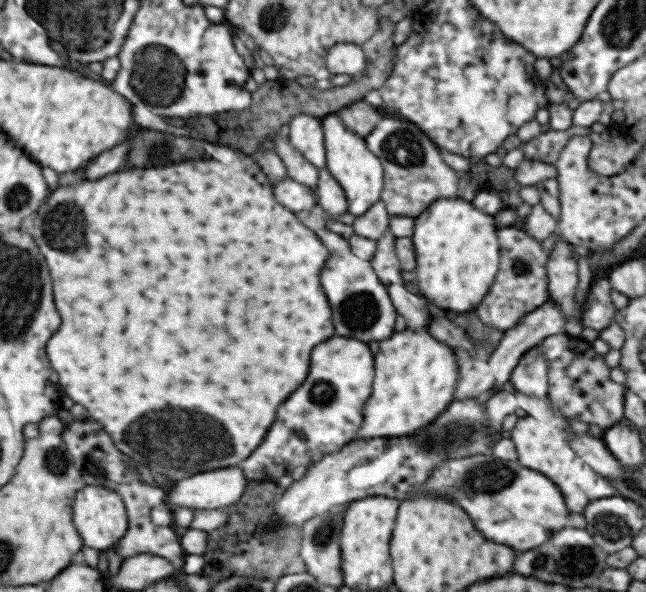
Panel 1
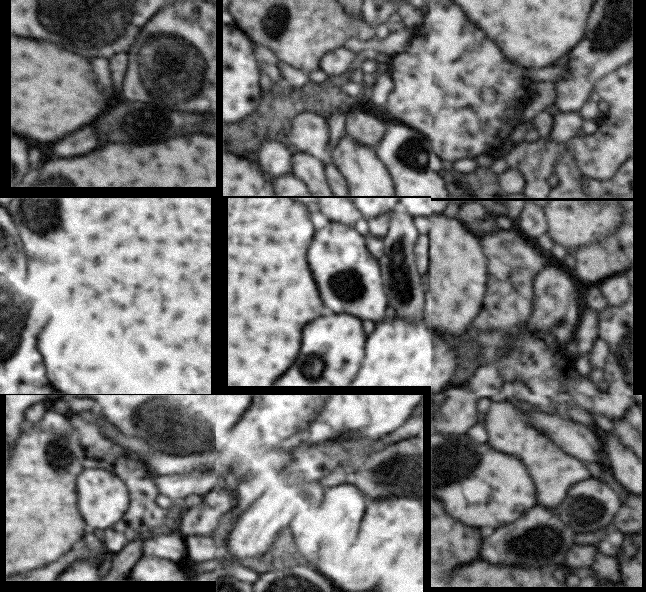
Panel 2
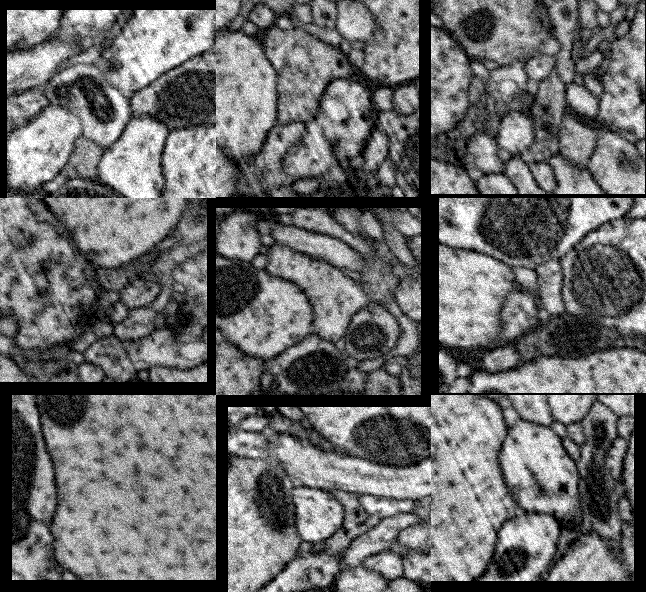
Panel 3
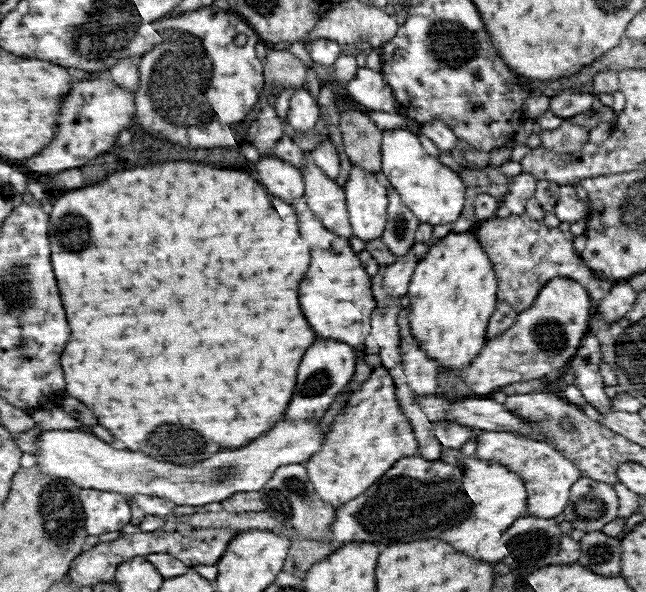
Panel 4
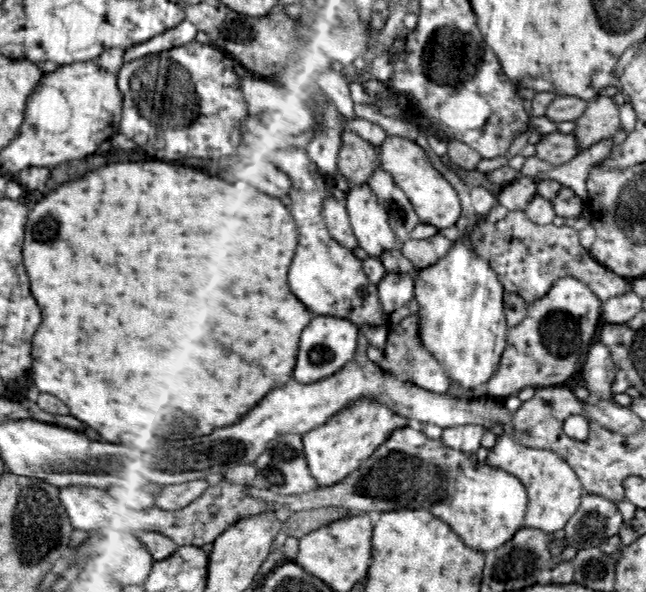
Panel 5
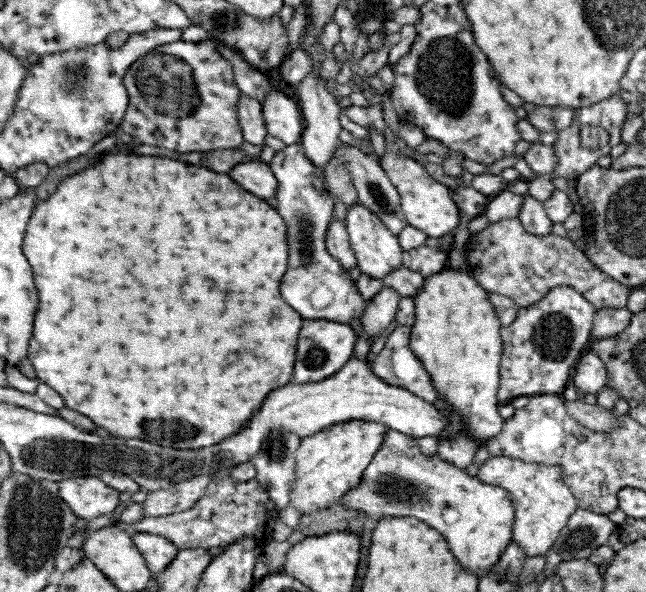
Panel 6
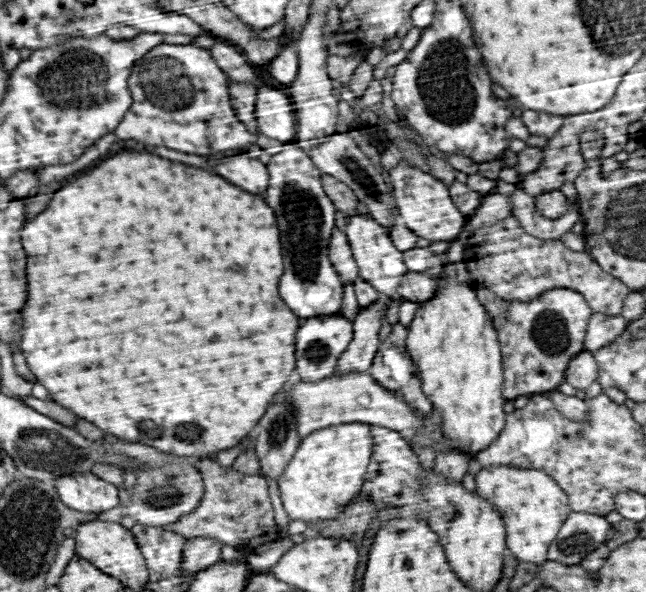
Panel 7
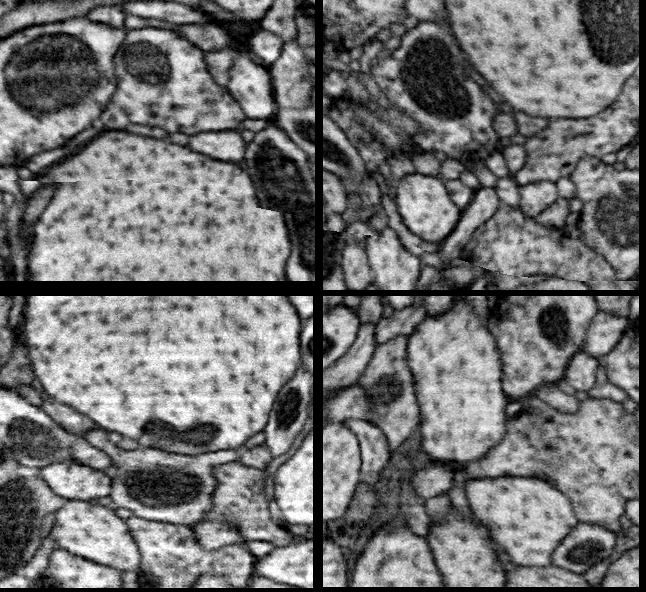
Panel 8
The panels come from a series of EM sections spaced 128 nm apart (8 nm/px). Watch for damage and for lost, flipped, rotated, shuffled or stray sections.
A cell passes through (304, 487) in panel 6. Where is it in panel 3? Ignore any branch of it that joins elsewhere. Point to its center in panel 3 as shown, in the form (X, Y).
(174, 20)

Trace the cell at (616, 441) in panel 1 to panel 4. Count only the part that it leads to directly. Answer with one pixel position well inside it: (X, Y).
(633, 476)

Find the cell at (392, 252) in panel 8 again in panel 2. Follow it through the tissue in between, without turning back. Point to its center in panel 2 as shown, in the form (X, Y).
(371, 190)

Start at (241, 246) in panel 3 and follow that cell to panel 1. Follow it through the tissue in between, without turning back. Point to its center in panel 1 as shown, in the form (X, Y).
(548, 320)

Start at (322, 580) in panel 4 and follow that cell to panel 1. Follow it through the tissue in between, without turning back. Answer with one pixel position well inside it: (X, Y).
(365, 527)

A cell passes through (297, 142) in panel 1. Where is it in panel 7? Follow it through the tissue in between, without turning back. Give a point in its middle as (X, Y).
(274, 114)

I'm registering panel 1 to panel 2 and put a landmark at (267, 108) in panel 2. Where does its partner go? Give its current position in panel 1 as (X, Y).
(256, 105)

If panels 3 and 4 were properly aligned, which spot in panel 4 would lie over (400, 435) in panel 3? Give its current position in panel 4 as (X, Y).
(186, 438)

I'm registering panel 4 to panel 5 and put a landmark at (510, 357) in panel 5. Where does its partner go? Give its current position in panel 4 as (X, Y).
(493, 357)

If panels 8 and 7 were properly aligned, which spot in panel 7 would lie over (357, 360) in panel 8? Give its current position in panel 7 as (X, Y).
(356, 359)

